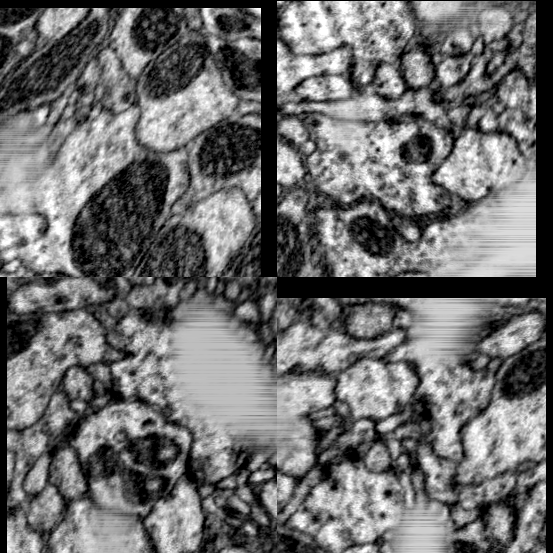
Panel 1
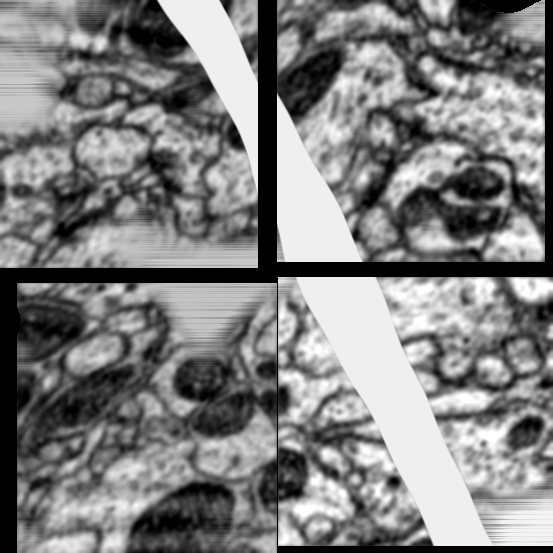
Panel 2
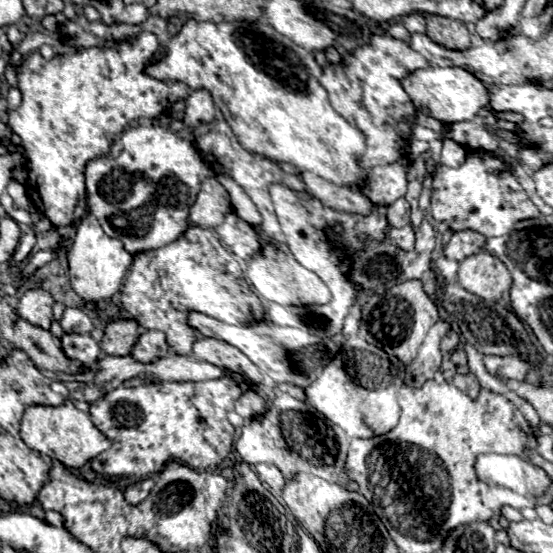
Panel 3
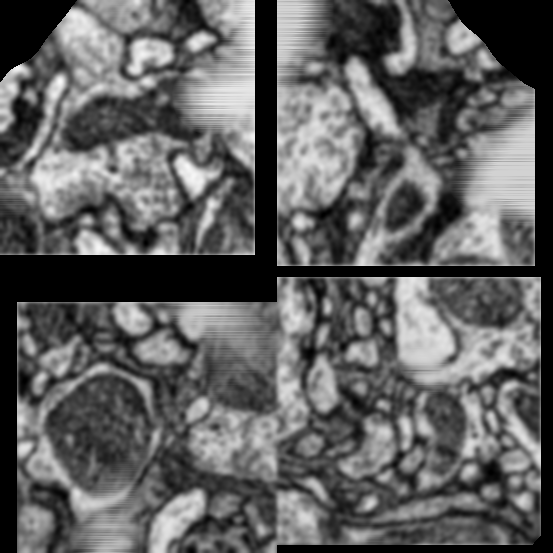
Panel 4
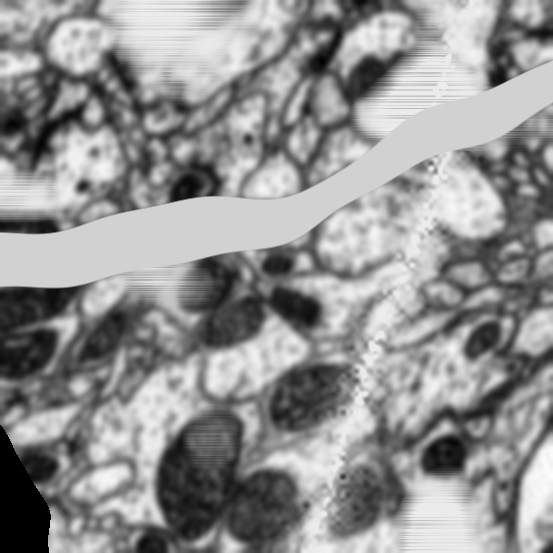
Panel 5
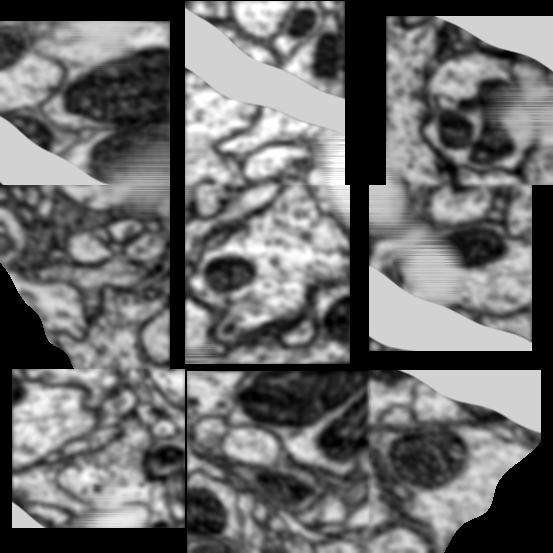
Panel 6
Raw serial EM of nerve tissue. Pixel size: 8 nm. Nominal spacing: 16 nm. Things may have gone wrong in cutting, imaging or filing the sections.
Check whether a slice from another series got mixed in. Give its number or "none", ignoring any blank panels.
4

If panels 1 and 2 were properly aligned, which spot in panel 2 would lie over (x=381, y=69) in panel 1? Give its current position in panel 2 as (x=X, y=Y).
(x=482, y=358)

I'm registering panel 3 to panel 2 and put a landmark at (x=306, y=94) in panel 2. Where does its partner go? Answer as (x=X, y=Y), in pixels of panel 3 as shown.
(x=271, y=66)

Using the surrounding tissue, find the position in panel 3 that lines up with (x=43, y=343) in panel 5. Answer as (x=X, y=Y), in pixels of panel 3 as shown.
(x=551, y=313)

